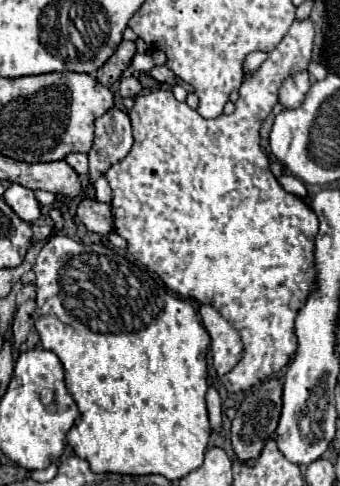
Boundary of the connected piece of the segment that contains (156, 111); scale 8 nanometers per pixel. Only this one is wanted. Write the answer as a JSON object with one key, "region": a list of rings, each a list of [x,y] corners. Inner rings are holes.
{"region":[[[310,19],[294,21],[268,59],[240,85],[240,97],[232,115],[204,119],[196,109],[174,99],[172,91],[140,95],[130,111],[134,145],[130,153],[104,175],[112,187],[114,231],[128,241],[128,253],[152,269],[164,285],[180,297],[212,305],[242,337],[244,355],[220,383],[228,393],[246,391],[258,381],[280,371],[296,353],[296,313],[304,307],[314,279],[316,213],[296,195],[282,189],[270,171],[270,161],[260,147],[260,127],[278,103],[278,89],[290,75],[306,71],[312,59],[314,25]]]}

